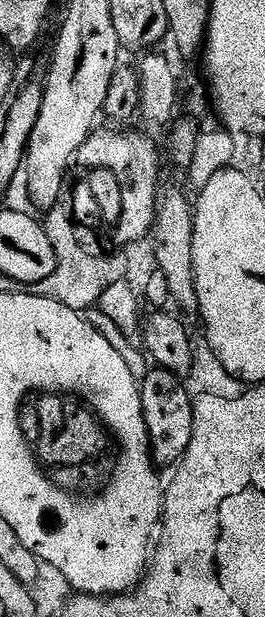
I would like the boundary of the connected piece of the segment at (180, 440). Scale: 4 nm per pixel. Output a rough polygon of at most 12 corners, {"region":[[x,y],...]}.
{"region":[[157,366],[138,390],[159,469],[181,464],[192,442],[195,401]]}

